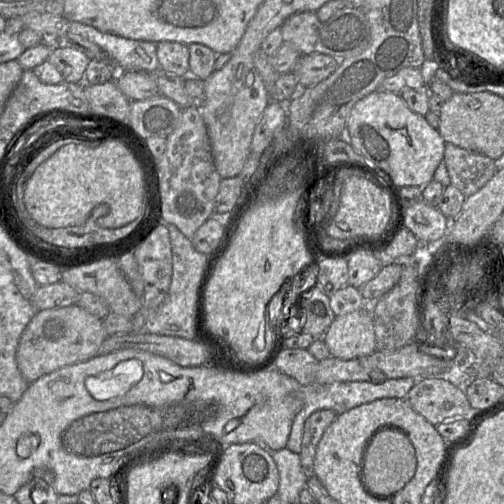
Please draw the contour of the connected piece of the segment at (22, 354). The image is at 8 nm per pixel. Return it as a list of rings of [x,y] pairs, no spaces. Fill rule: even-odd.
[[[77,304],[38,311],[21,334],[16,363],[23,378],[32,383],[63,366],[98,355],[98,350],[107,336],[102,319]]]

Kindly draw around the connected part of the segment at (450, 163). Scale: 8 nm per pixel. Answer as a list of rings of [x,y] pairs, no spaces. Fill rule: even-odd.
[[[445,143],[443,161],[450,181],[466,197],[481,189],[497,172],[499,161],[452,143]]]

